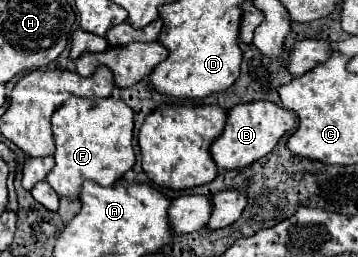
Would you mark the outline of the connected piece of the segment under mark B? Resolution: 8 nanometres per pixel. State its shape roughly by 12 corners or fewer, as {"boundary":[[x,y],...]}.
{"boundary":[[271,101],[235,105],[211,145],[217,167],[269,155],[295,117]]}

